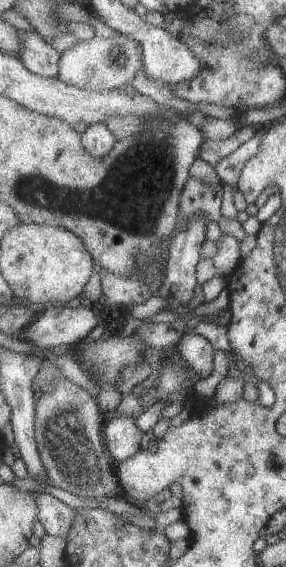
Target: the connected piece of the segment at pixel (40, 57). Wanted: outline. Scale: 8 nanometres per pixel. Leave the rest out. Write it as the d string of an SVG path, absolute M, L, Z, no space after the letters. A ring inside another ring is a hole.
M23 33L26 41L24 42L24 51L20 55L25 66L36 75L52 79L59 78L61 72L60 60L62 59L63 54L59 53L55 47L51 47L49 43L45 43L43 37L41 37L39 33Z

